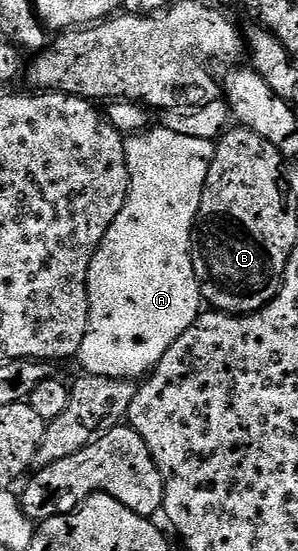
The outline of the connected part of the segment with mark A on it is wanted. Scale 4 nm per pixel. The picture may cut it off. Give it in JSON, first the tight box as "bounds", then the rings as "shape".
{"bounds":[76,124,215,380],"shape":[[[161,124],[155,125],[155,130],[147,128],[141,134],[133,134],[126,138],[126,163],[130,173],[130,195],[126,197],[124,208],[120,208],[120,216],[116,216],[116,220],[112,220],[100,248],[94,253],[92,264],[88,268],[88,280],[86,281],[88,304],[90,305],[88,332],[84,336],[84,344],[80,344],[76,355],[77,361],[82,361],[81,369],[85,373],[123,380],[138,380],[149,375],[164,356],[164,352],[168,352],[168,348],[172,348],[172,344],[176,344],[176,340],[180,340],[180,336],[184,336],[184,332],[188,332],[191,324],[196,321],[199,314],[203,313],[204,303],[192,264],[190,241],[194,239],[194,228],[198,220],[198,209],[202,203],[204,184],[208,176],[208,168],[214,159],[214,147],[215,143],[211,140],[200,140],[196,136],[180,136],[180,132],[172,132]]]}

